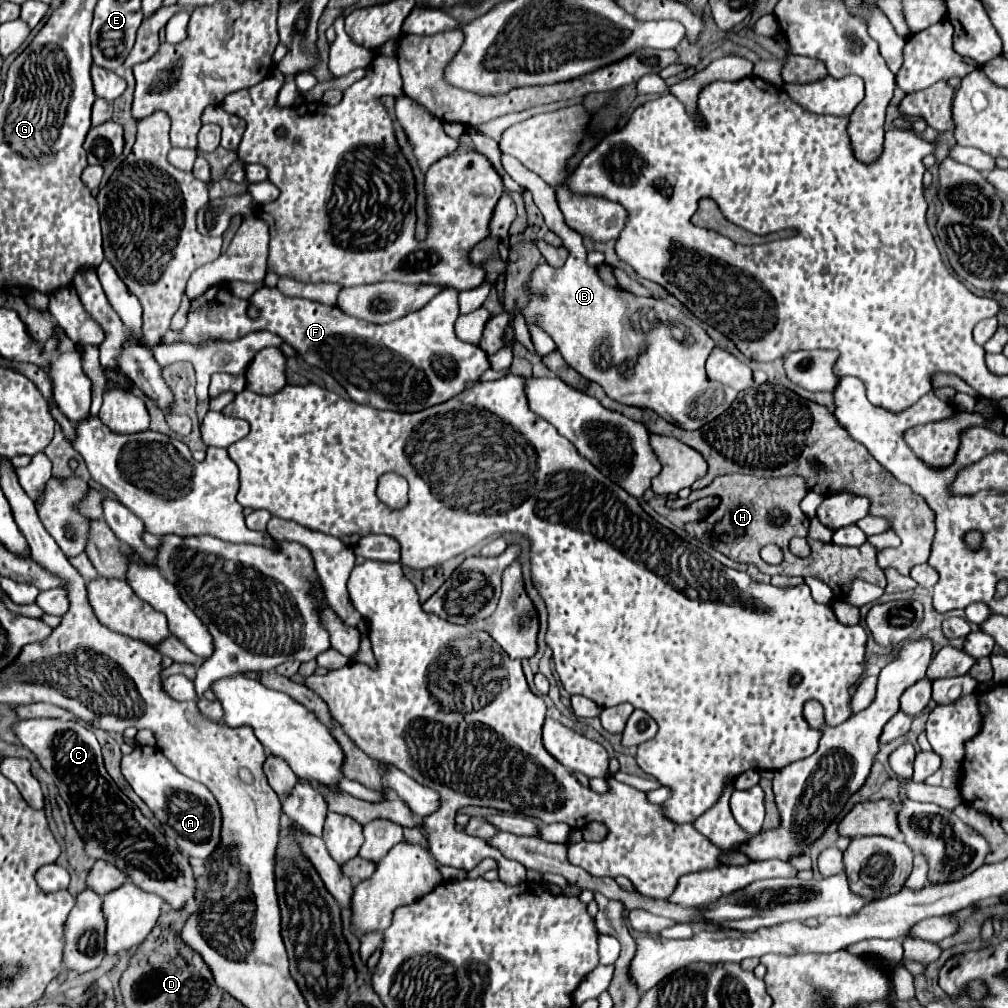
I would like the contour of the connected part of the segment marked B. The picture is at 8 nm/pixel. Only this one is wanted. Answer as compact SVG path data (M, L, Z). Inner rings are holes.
M568 225L564 231L562 239L570 255L560 269L552 269L544 261L536 265L532 281L528 285L530 303L522 309L526 321L538 323L542 329L546 329L564 361L588 381L598 383L604 393L618 403L652 409L662 419L682 429L700 429L724 413L736 399L736 391L722 383L710 381L704 371L704 363L714 349L714 341L708 337L708 333L694 319L686 317L682 311L660 299L638 297L624 289L614 289L602 283L596 269L586 265L586 249L582 245L582 237Z

